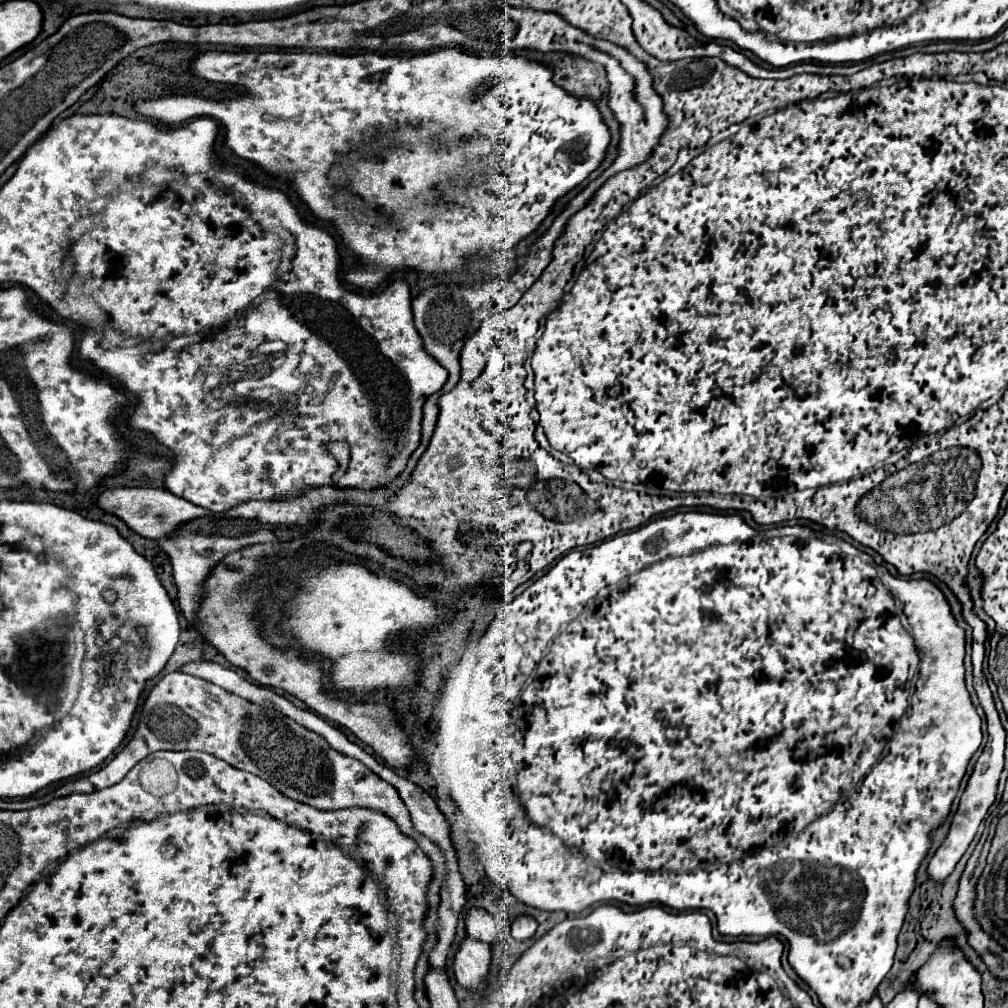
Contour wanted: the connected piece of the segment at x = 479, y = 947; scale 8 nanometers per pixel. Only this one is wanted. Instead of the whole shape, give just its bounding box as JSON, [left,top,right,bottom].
[453,937,491,991]

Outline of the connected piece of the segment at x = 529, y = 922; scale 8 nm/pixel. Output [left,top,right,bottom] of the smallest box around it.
[511,915,537,941]

